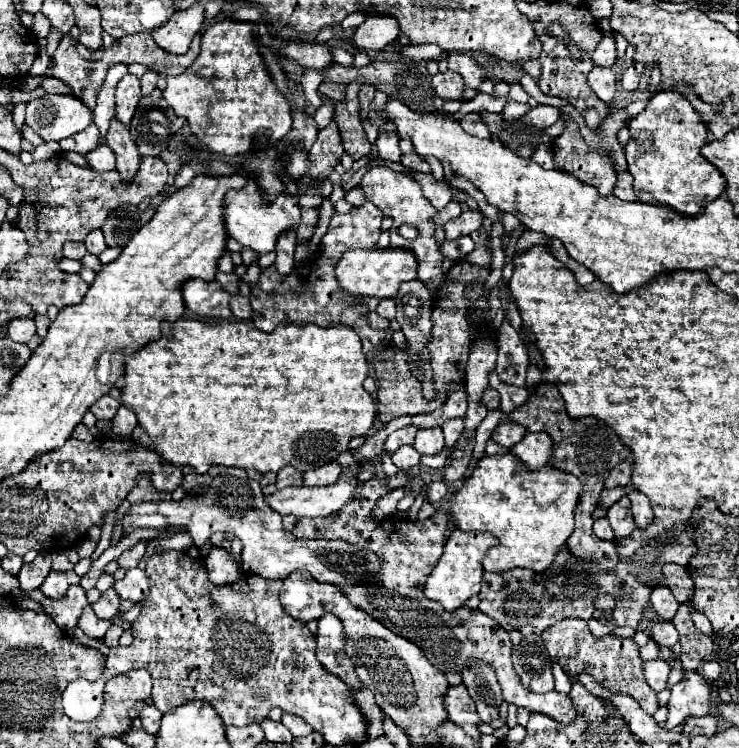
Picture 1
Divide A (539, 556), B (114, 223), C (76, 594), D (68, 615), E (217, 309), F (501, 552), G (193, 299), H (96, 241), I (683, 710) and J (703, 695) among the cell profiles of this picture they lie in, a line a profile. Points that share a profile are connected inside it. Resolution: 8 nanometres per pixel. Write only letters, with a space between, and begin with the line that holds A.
A F
B
C D
E G
H
I J

